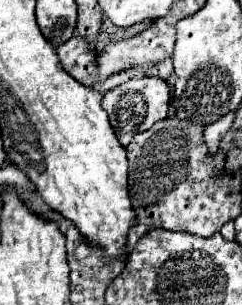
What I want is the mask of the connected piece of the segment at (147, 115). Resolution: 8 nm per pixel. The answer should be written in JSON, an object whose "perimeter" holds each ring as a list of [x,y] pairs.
{"perimeter":[[[136,77],[126,83],[110,89],[102,97],[102,107],[108,113],[110,125],[118,137],[118,141],[126,147],[128,141],[146,129],[150,129],[156,121],[162,121],[168,115],[170,107],[170,85],[160,77]]]}

